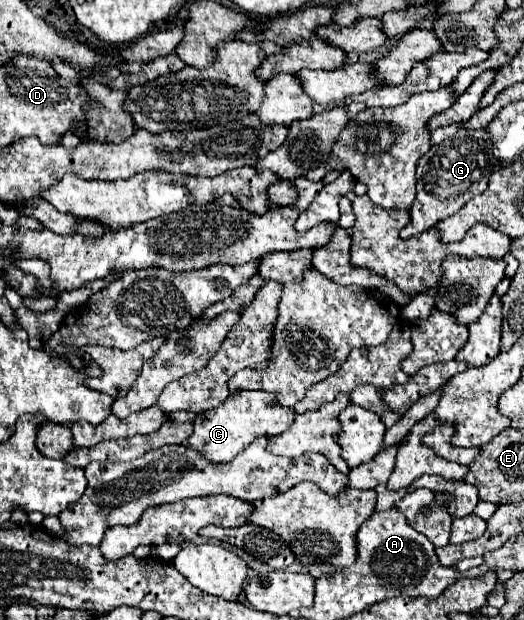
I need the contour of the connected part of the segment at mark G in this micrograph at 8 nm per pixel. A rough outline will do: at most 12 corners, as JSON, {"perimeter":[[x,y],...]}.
{"perimeter":[[458,129],[416,169],[402,239],[454,215],[496,169],[486,129]]}

